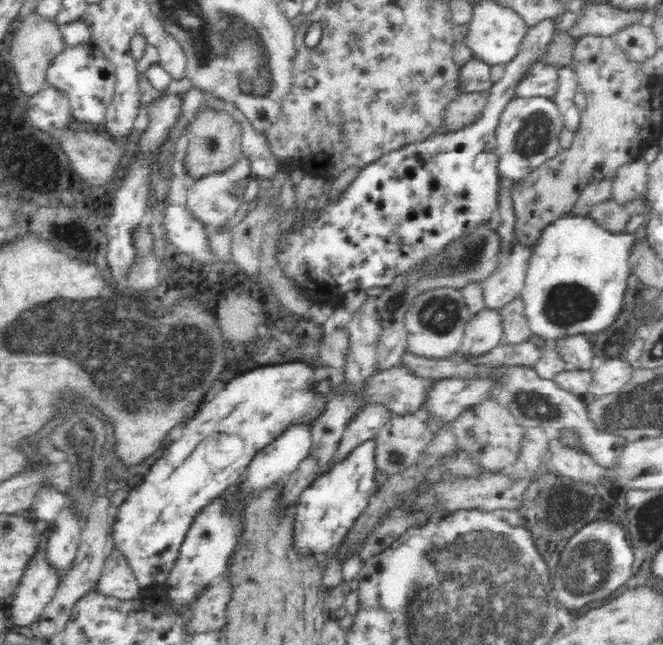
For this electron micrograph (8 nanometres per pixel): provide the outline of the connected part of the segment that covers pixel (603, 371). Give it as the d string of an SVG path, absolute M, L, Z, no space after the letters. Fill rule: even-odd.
M612 357L594 365L592 371L592 384L590 394L597 397L603 394L616 394L628 389L632 384L634 368L628 361Z

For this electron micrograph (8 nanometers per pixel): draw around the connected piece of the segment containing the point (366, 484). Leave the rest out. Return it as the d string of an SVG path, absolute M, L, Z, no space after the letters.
M375 438L365 440L300 493L295 508L295 542L301 554L328 553L335 549L364 512L375 488L375 448Z

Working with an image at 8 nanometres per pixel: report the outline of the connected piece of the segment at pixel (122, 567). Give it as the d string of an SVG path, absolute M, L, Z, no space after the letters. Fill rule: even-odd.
M112 549L109 557L105 560L104 568L95 590L100 595L123 601L138 597L140 586L137 579L134 577L128 561L116 549Z

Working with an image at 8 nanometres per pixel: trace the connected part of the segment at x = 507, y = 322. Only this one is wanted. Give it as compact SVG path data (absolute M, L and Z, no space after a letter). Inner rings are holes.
M520 295L498 310L498 315L502 317L501 344L519 345L534 340L523 313Z

